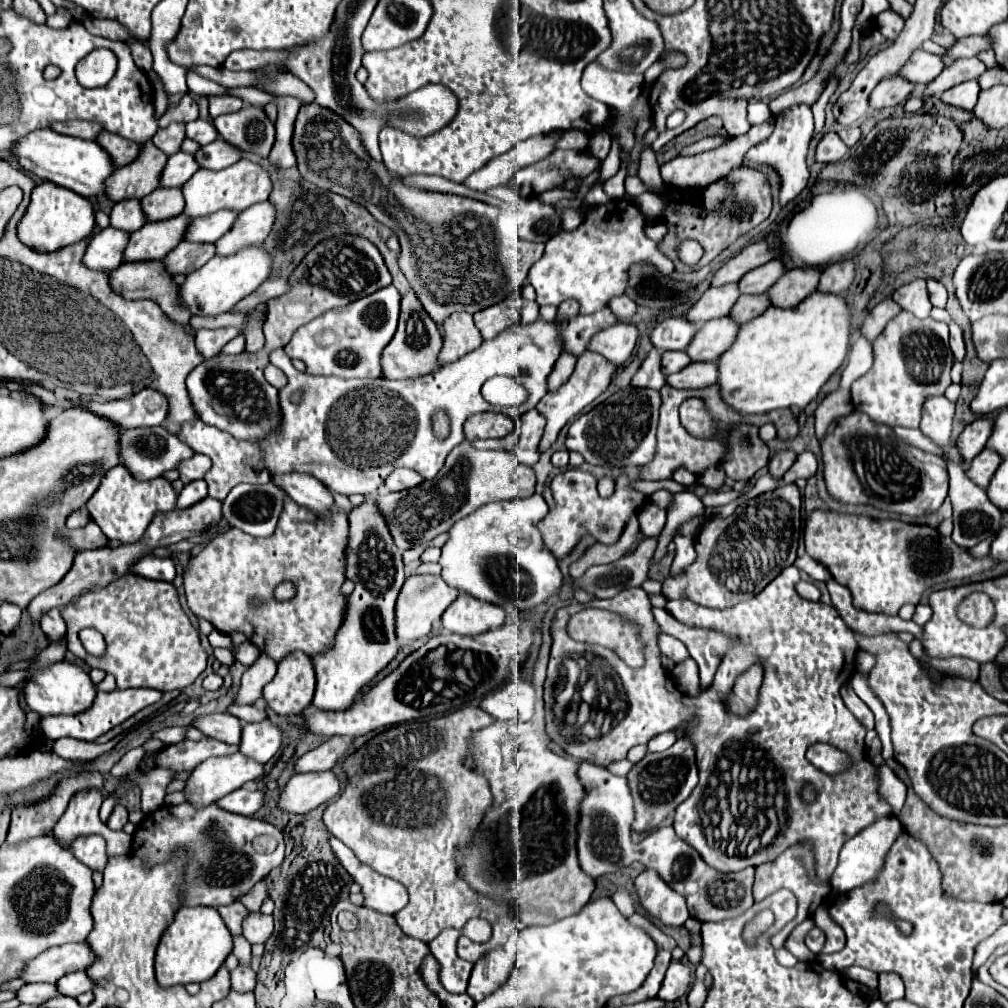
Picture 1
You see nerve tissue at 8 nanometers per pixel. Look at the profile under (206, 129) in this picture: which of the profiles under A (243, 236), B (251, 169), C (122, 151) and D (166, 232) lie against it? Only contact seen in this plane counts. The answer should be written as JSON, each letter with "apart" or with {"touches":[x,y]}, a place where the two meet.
{"A":"apart","B":"apart","C":"apart","D":"apart"}

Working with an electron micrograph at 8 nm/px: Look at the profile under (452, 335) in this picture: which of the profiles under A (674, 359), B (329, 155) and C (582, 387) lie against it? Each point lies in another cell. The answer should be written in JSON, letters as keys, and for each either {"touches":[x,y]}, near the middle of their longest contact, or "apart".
{"A":"apart","B":{"touches":[453,313]},"C":"apart"}

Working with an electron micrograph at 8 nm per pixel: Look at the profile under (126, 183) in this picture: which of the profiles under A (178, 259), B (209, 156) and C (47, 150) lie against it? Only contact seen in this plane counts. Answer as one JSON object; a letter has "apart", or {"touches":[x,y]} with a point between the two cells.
{"A":"apart","B":"apart","C":{"touches":[107,179]}}

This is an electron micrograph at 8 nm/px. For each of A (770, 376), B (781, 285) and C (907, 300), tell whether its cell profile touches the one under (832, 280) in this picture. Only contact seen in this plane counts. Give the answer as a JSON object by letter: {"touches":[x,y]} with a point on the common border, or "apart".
{"A":{"touches":[830,292]},"B":{"touches":[819,278]},"C":"apart"}

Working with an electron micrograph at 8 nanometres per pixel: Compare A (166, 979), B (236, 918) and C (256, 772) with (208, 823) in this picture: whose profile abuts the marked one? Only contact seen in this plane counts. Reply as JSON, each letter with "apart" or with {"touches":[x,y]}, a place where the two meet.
{"A":{"touches":[200,905]},"B":{"touches":[228,904]},"C":{"touches":[200,806]}}

